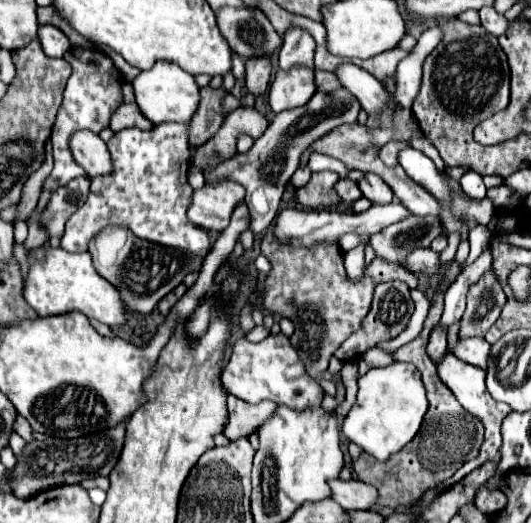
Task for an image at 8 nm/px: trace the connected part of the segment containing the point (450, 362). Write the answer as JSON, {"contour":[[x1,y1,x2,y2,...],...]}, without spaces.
{"contour":[[446,353,446,355,436,363,436,369,438,369,440,381,454,393,454,397,458,399,458,403,460,403,466,411,470,411,474,417,478,417,478,419,484,423,484,429,486,429,480,455,478,455,474,461,466,463,462,469,458,469,450,479,446,479,446,481,442,481,440,485,434,487,434,489,440,489,440,487,442,487,442,489,448,489,448,487,452,487,454,483,458,483,462,477,466,477,472,469,480,467,486,459,496,459,496,461,500,461,500,445,502,445,500,423,502,423,502,419,510,413,510,407,508,407,506,403,496,403,496,401,490,397,490,393,486,391,486,385,484,385,484,377,486,377,486,371,484,371,484,369,478,369,478,367,474,367,474,365,466,365,466,363,462,363,460,359,456,359,456,357,450,355,450,353]]}

